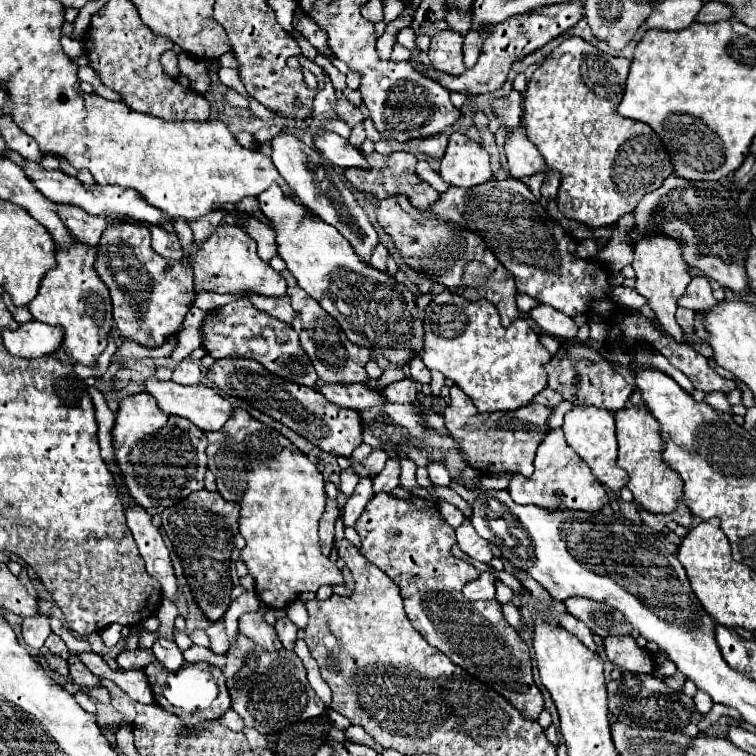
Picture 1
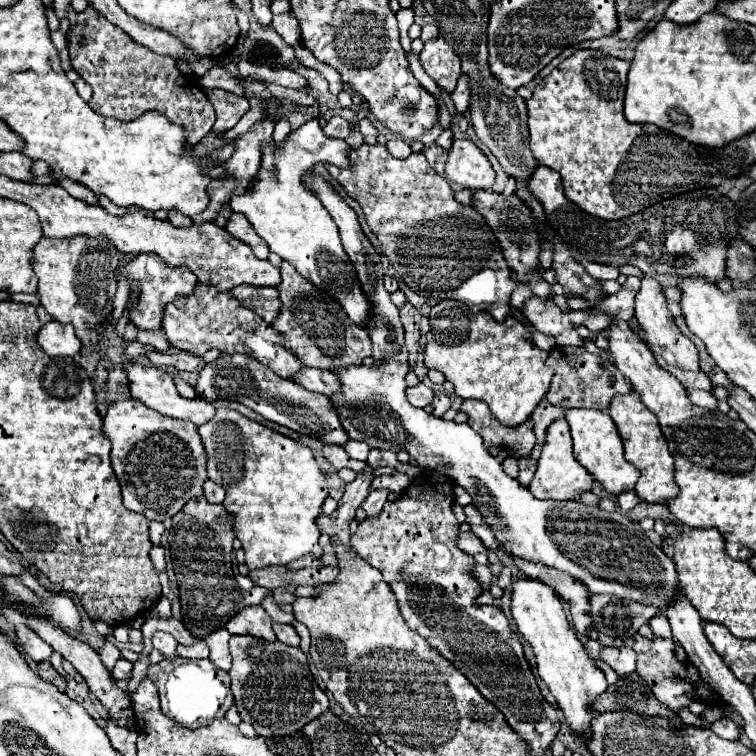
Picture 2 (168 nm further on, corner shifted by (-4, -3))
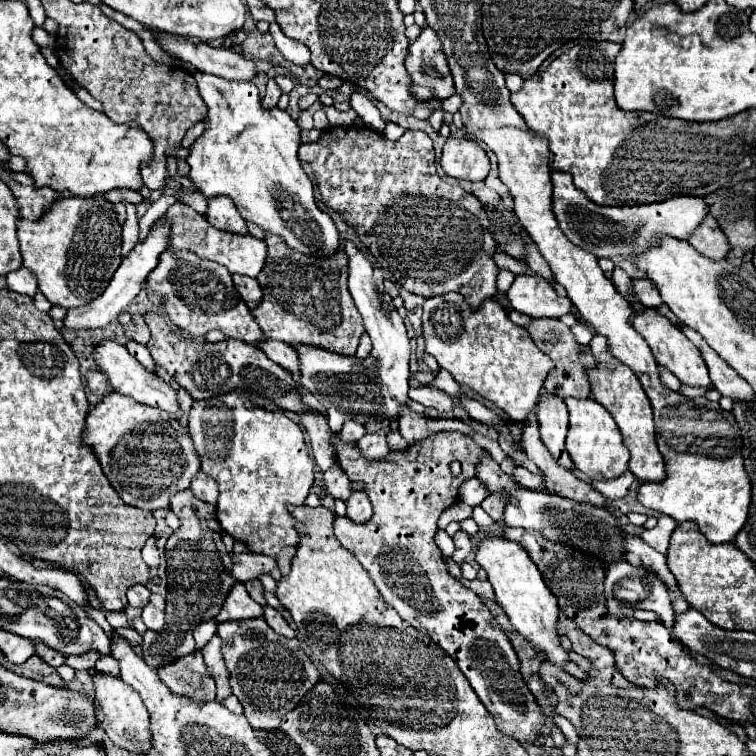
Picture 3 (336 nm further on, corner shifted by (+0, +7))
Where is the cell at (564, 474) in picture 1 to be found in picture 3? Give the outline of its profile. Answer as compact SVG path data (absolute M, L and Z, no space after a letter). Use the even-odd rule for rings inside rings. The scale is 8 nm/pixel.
M548 395L544 401L536 405L536 415L538 415L538 425L540 425L540 437L552 457L556 459L558 465L564 469L574 469L574 463L566 451L566 433L568 433L568 411L564 401L558 397Z

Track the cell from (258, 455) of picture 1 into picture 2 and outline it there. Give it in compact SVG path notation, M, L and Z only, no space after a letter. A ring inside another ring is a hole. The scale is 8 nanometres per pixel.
M216 407L216 415L198 427L198 433L208 455L208 479L226 489L226 499L222 505L234 515L234 533L242 543L250 571L270 565L286 565L308 553L314 557L322 555L322 547L318 545L320 531L316 527L316 517L320 515L322 503L328 495L328 483L318 469L312 451L304 443L272 431L270 427L260 425L228 407Z

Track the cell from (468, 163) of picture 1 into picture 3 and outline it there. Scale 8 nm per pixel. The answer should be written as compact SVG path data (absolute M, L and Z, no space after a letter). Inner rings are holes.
M448 137L440 155L440 165L446 175L468 181L482 181L490 171L484 149L476 141L464 137Z

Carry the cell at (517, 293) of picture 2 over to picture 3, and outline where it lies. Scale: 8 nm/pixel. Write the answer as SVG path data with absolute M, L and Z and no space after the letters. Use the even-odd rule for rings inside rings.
M502 269L500 275L498 275L498 291L500 291L500 293L506 293L506 291L510 289L510 285L512 285L514 279L516 279L516 275L514 275L512 271Z

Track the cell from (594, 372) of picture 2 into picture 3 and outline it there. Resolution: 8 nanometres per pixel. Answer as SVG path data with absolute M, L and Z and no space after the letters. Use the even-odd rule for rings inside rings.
M534 319L526 329L530 331L538 349L542 349L542 353L546 353L554 361L554 369L548 373L548 377L544 381L544 391L550 395L556 395L560 399L590 397L590 379L588 379L586 371L596 367L596 359L592 357L590 347L576 343L572 331L558 319Z

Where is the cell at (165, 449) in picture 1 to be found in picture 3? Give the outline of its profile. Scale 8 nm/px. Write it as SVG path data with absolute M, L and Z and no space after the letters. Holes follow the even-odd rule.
M116 391L104 395L104 399L88 413L86 417L86 433L84 441L94 447L96 457L108 475L110 485L120 493L120 497L138 509L156 513L170 507L172 495L178 491L184 491L190 487L190 481L200 471L200 457L196 453L194 441L188 435L186 427L180 425L178 419L172 419L170 413L164 413L162 409L140 405L132 401L132 397L124 397Z

